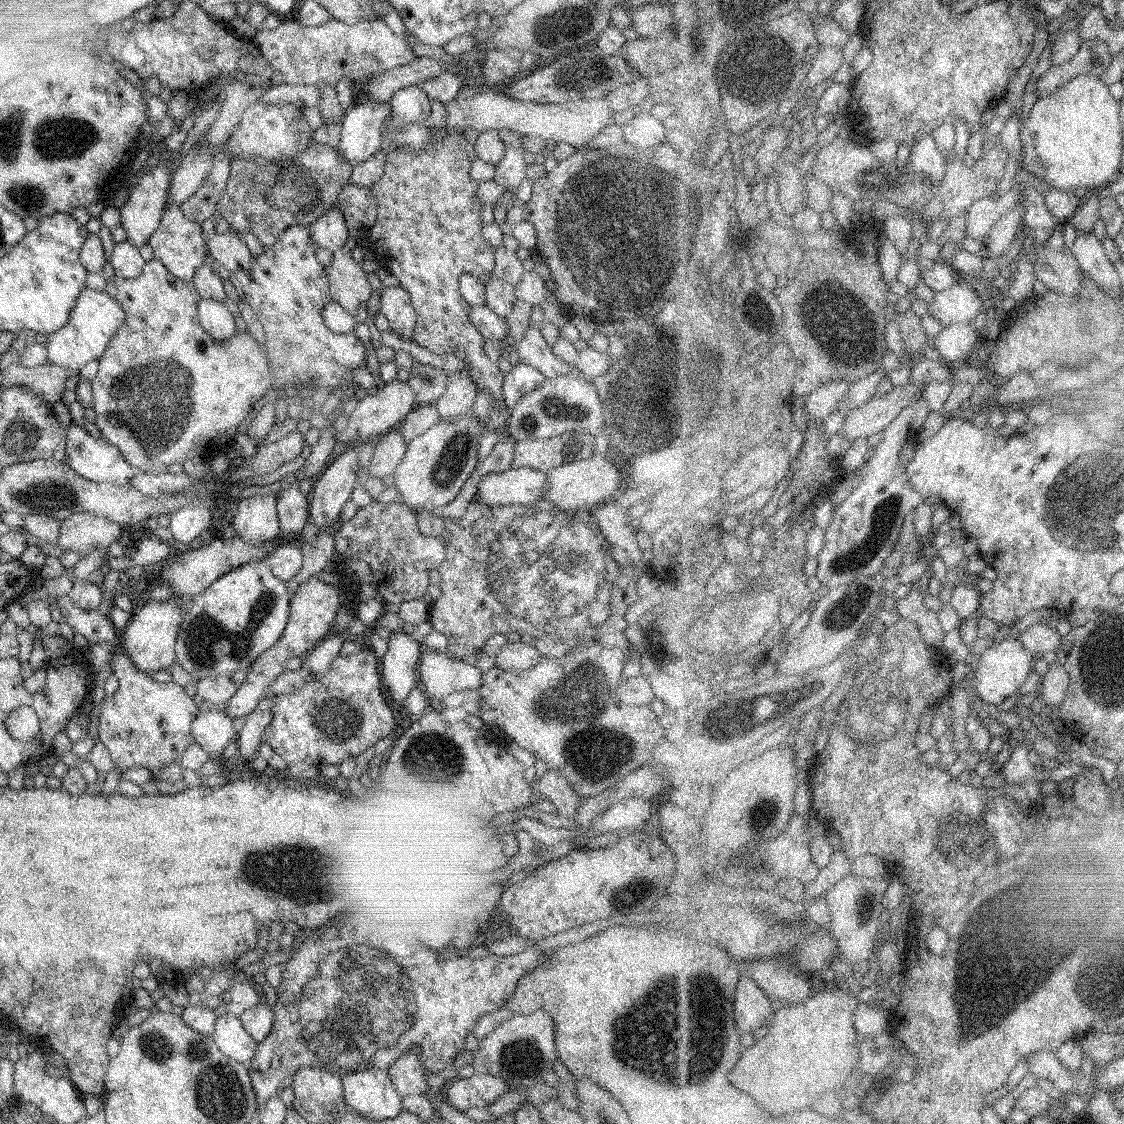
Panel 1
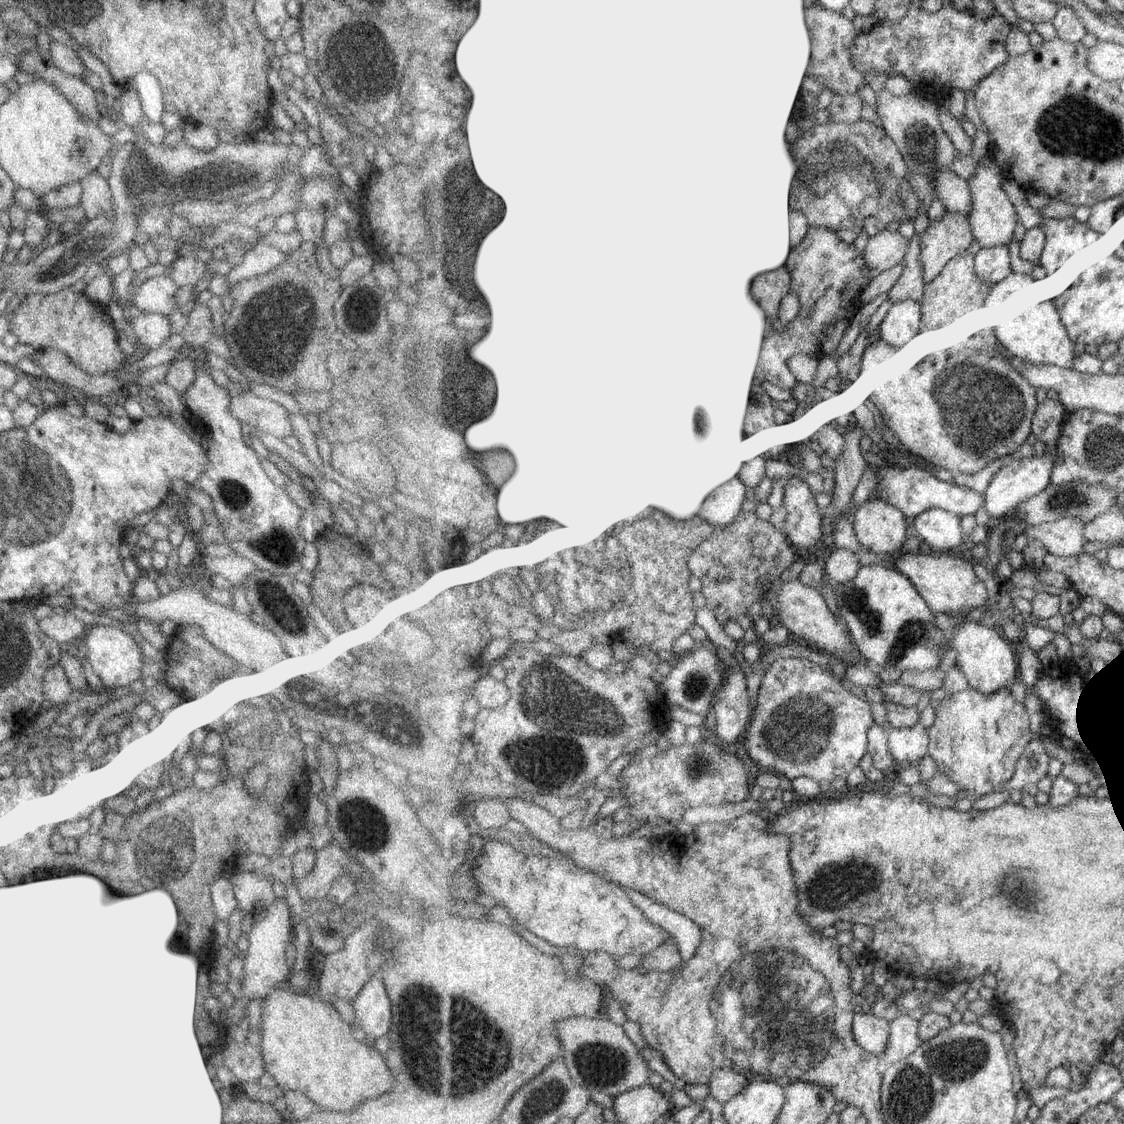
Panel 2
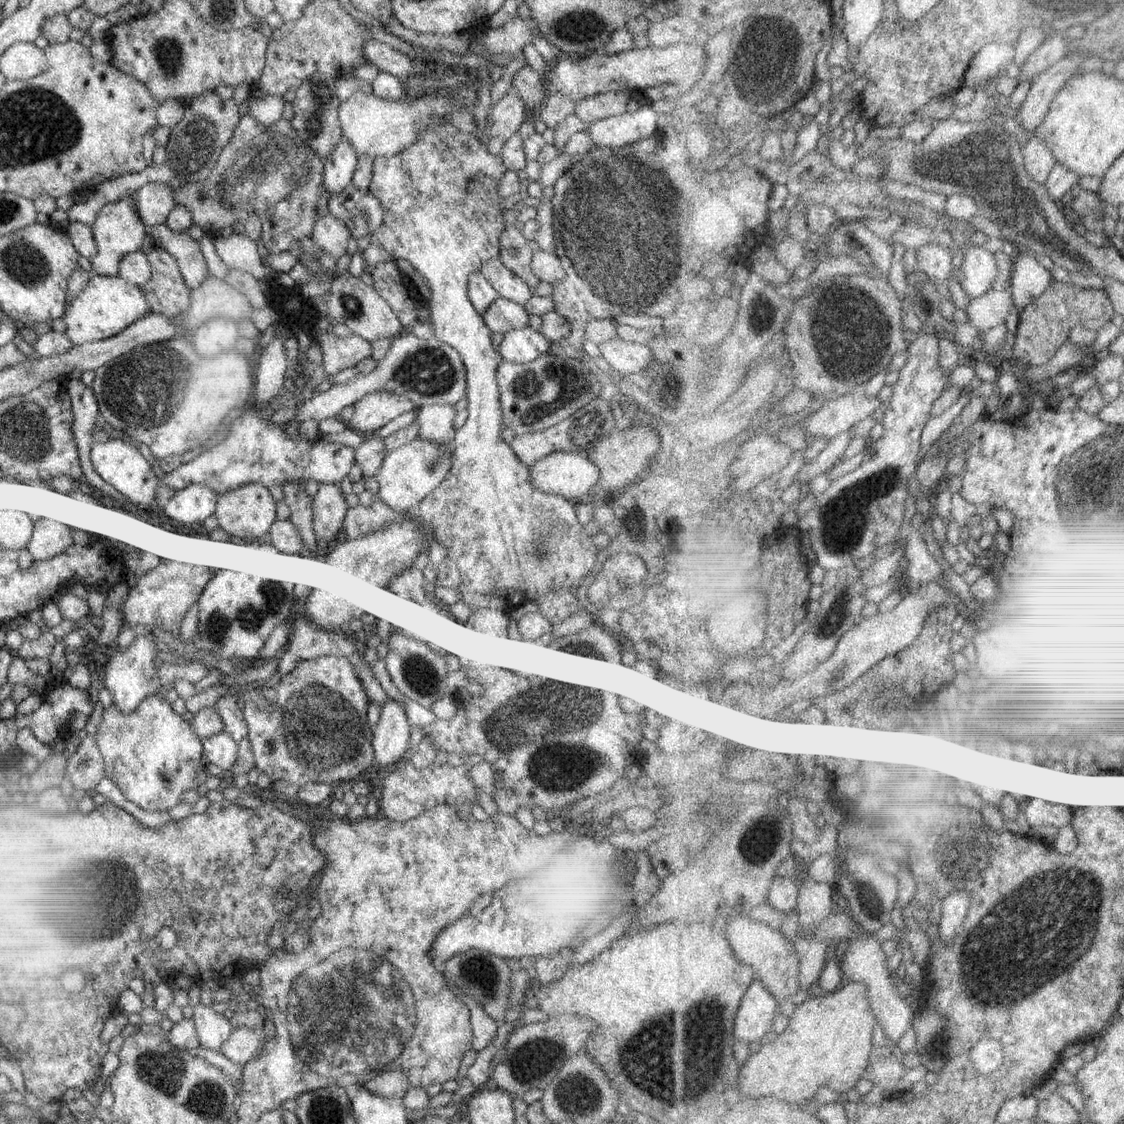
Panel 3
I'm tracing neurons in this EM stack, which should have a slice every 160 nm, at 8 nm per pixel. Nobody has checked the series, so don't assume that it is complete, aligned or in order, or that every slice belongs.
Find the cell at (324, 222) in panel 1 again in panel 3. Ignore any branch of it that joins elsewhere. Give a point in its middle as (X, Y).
(328, 232)

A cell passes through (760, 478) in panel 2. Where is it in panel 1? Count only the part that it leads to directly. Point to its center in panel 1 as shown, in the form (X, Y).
(389, 448)

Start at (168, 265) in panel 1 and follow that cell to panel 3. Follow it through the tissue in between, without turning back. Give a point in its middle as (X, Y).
(186, 253)

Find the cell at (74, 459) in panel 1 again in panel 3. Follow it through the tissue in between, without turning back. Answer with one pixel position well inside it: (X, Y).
(127, 469)

